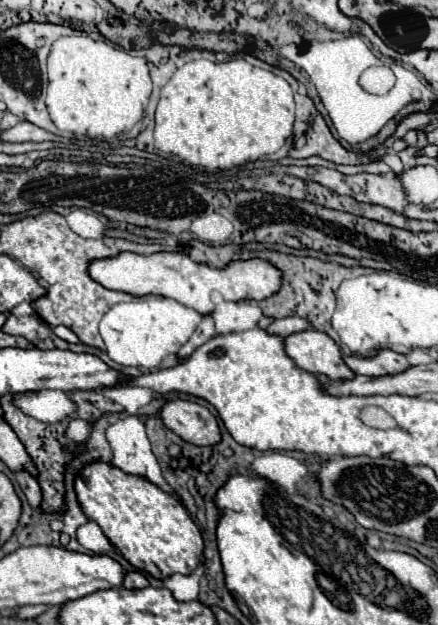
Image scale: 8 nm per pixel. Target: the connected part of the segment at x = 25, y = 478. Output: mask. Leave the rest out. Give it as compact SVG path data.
M19 470L19 472L15 474L15 478L17 478L21 490L25 492L29 504L31 504L33 508L39 508L39 506L41 506L41 496L39 496L39 484L37 484L37 480L35 480L29 472L25 472L25 470Z

